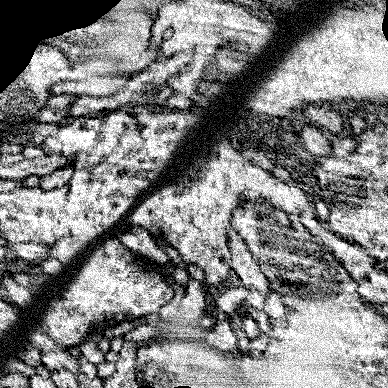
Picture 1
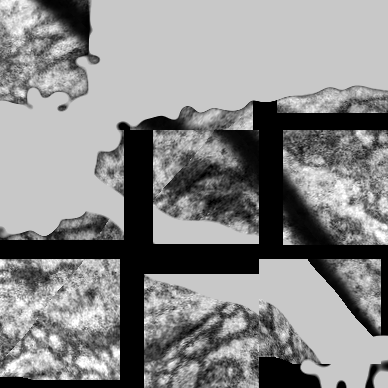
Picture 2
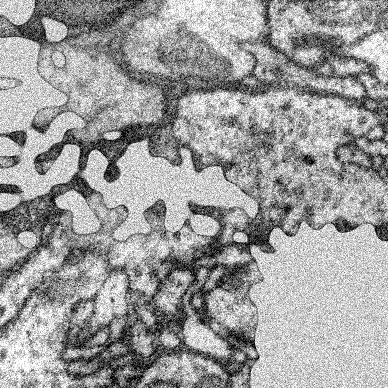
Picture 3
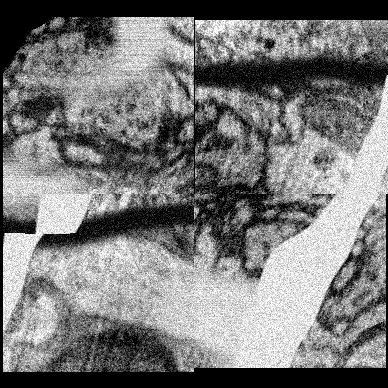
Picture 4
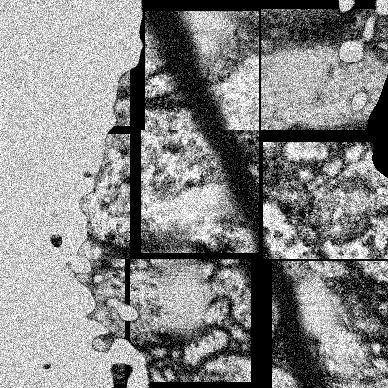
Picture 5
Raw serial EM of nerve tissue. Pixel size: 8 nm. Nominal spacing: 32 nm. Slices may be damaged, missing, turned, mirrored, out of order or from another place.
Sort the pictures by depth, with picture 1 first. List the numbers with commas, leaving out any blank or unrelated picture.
1, 2, 3, 4, 5

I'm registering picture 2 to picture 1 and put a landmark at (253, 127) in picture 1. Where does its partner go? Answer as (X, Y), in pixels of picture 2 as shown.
(315, 134)

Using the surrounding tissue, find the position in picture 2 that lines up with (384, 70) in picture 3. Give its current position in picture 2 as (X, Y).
(13, 37)

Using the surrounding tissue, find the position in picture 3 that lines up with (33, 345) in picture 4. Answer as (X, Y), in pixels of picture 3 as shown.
(152, 22)

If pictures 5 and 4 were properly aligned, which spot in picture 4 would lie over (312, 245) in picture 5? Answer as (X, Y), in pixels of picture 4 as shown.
(338, 363)

